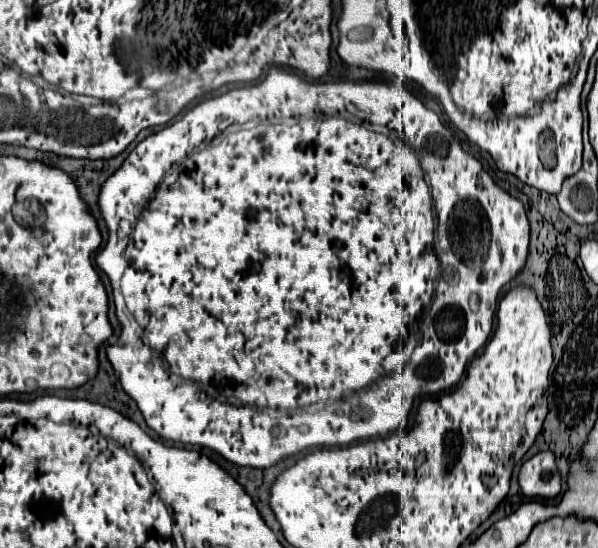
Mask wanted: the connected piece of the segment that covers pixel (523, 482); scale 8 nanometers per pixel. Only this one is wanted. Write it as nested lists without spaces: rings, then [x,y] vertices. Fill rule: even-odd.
[[[539,452],[529,458],[521,466],[517,480],[525,496],[551,498],[561,492],[561,478],[555,468],[555,458],[549,452]]]

